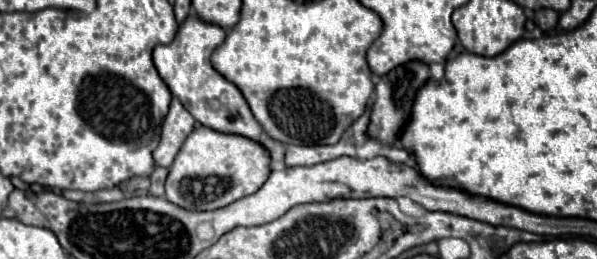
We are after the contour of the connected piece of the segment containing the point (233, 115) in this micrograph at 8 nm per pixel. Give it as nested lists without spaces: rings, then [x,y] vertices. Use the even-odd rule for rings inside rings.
[[[188,16],[186,22],[180,24],[176,38],[170,44],[158,44],[154,48],[154,66],[160,74],[160,78],[168,84],[170,92],[180,98],[184,108],[204,126],[214,128],[218,132],[228,134],[240,134],[252,140],[260,140],[262,126],[256,122],[246,98],[242,92],[228,82],[222,74],[214,70],[210,64],[210,56],[216,46],[220,46],[226,38],[224,28],[204,22],[198,16]]]

